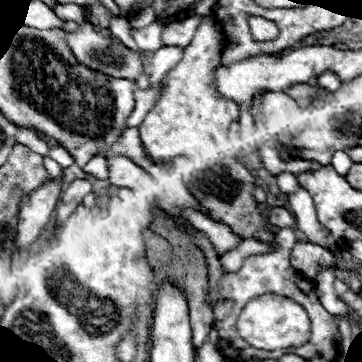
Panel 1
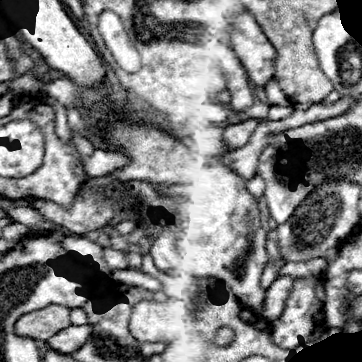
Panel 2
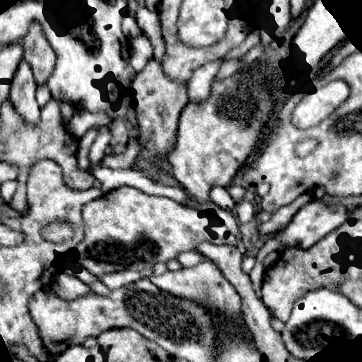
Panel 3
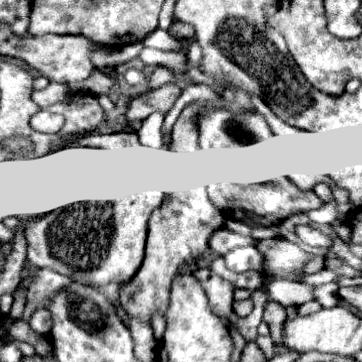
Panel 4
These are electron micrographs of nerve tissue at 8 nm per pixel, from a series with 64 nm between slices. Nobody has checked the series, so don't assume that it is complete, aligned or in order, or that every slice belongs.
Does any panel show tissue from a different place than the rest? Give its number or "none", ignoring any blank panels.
none

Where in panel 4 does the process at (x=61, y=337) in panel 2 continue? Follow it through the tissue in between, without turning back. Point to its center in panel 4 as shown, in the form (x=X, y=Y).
(x=275, y=315)

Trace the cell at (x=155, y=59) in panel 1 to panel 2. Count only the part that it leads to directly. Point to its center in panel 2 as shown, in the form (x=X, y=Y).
(x=270, y=272)

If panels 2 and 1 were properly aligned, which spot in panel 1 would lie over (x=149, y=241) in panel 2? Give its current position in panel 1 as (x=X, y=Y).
(x=245, y=164)

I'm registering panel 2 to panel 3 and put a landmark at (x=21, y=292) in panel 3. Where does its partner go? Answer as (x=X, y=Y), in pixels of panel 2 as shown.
(x=262, y=352)

